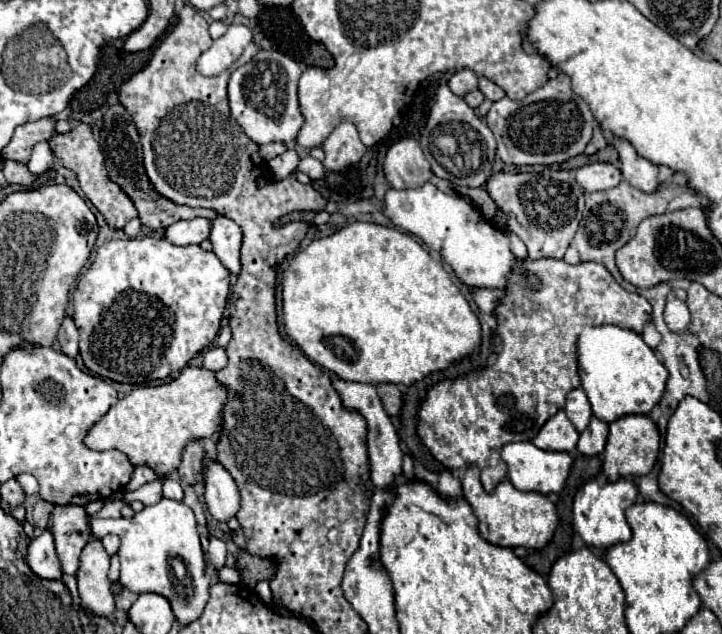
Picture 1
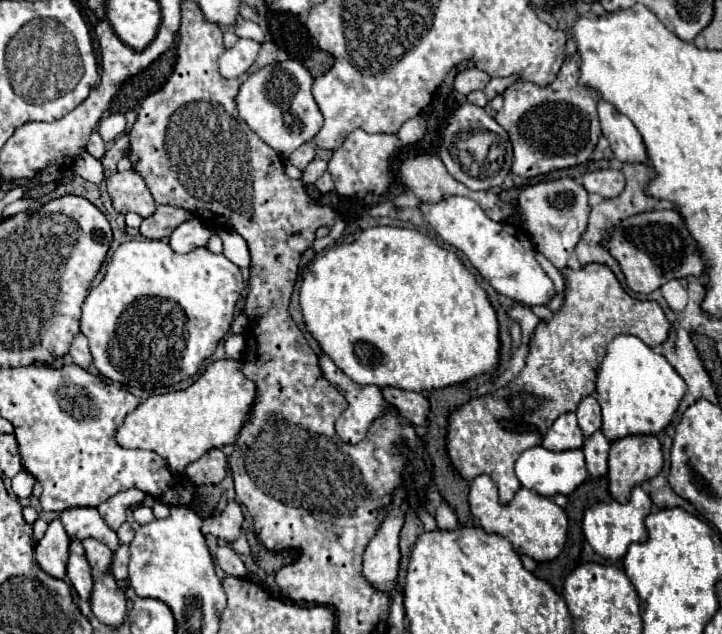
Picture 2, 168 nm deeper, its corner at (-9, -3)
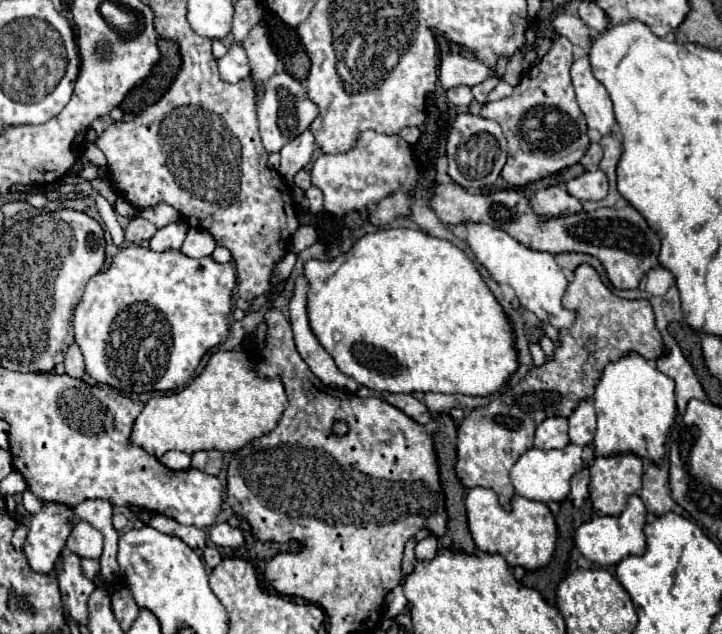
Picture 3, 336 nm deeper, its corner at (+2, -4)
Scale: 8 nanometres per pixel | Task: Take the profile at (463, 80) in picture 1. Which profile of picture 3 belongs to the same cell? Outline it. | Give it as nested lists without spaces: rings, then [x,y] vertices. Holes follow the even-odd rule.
[[[440,50],[440,66],[438,66],[438,78],[442,82],[442,88],[448,90],[452,86],[476,86],[484,82],[494,72],[476,58],[466,58],[458,52]]]

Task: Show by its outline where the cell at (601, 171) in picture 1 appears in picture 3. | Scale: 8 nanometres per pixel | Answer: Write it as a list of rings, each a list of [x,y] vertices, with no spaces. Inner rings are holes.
[[[602,170],[584,172],[582,176],[570,180],[566,184],[566,190],[578,200],[602,200],[608,192],[608,180]]]

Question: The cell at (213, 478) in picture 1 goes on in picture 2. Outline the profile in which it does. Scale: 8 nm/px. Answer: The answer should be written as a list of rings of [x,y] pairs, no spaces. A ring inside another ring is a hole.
[[[227,501],[225,509],[213,521],[203,521],[203,533],[211,533],[227,543],[235,541],[243,523],[243,507],[237,501]]]

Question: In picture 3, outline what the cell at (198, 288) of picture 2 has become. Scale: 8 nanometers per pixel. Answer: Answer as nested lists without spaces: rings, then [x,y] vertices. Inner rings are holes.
[[[128,246],[124,250],[120,250],[120,254],[114,256],[112,264],[108,270],[102,270],[100,274],[96,274],[88,284],[86,284],[86,292],[74,312],[74,334],[76,334],[76,344],[80,346],[84,360],[86,360],[86,372],[100,384],[108,384],[124,394],[140,394],[140,392],[166,392],[166,390],[180,390],[196,372],[196,368],[200,366],[202,356],[222,344],[228,334],[230,334],[230,320],[228,316],[232,314],[232,290],[236,286],[236,272],[232,264],[218,264],[212,258],[188,258],[184,254],[180,254],[178,250],[166,250],[166,252],[152,252],[148,248],[142,246]]]

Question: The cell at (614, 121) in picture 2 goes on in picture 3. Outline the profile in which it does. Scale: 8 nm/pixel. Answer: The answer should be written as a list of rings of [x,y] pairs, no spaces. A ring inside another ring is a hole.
[[[588,56],[574,58],[570,76],[572,76],[572,86],[576,90],[578,106],[588,120],[588,128],[598,130],[600,134],[610,134],[616,122],[612,112],[612,102],[606,88],[594,78]]]

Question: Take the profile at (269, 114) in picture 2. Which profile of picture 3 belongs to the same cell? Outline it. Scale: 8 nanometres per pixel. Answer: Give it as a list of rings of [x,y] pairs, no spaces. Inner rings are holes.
[[[286,72],[272,76],[266,84],[266,90],[258,106],[260,134],[262,134],[262,144],[266,152],[280,152],[282,146],[286,146],[296,134],[302,134],[312,124],[316,114],[318,114],[318,106],[306,96],[306,92],[302,90],[302,82],[294,80]]]

